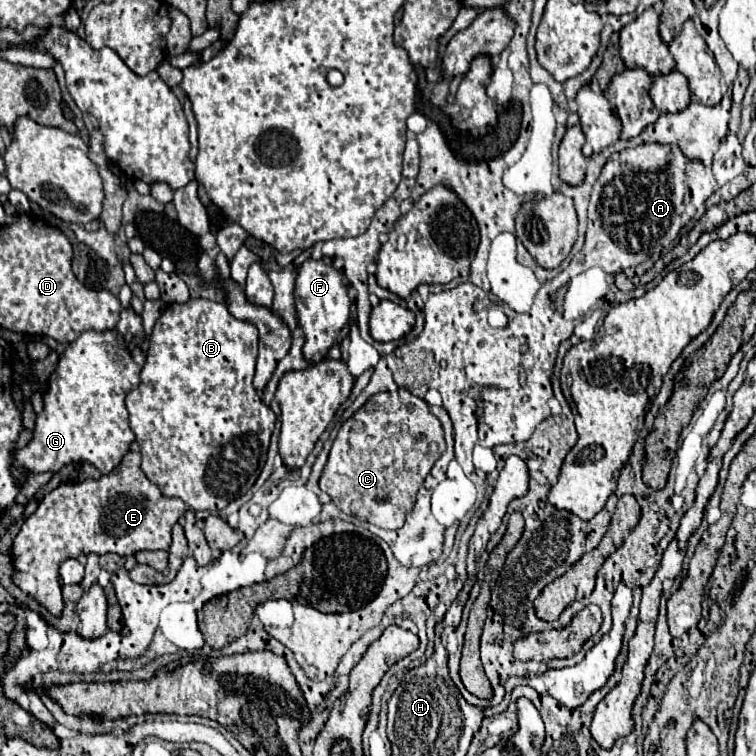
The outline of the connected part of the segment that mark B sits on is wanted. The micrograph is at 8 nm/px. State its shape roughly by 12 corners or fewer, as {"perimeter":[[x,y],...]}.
{"perimeter":[[169,304],[125,398],[141,470],[217,512],[261,474],[275,412],[257,328]]}

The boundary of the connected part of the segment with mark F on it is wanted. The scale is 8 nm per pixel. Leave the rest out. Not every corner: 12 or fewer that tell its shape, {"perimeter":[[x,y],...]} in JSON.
{"perimeter":[[325,260],[297,270],[303,352],[317,362],[351,320],[343,274]]}

